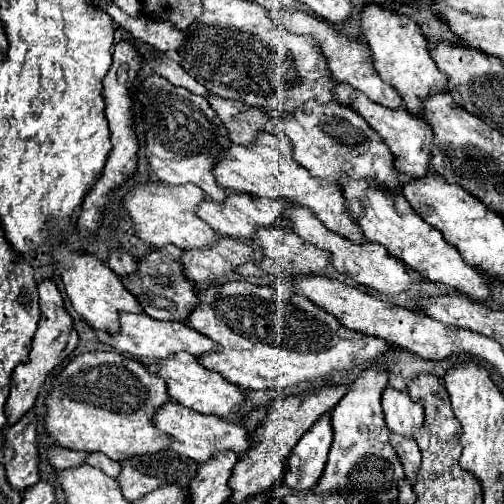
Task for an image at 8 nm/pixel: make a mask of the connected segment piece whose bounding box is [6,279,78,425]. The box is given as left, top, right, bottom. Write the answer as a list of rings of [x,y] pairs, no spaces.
[[[44,279],[38,285],[38,295],[40,295],[40,323],[38,331],[34,335],[34,345],[28,353],[28,363],[22,363],[14,369],[12,373],[12,387],[10,387],[10,397],[6,401],[8,407],[8,425],[16,423],[18,417],[22,417],[36,401],[40,387],[44,385],[46,377],[58,367],[78,345],[78,333],[74,329],[74,321],[64,309],[64,301],[60,295],[60,289],[52,279]]]

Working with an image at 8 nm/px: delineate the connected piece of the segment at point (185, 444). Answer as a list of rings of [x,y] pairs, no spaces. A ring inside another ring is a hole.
[[[166,403],[158,409],[154,415],[154,425],[160,427],[160,431],[168,433],[172,437],[172,449],[184,457],[194,459],[196,463],[210,461],[220,451],[232,451],[238,455],[238,459],[244,459],[250,445],[248,445],[248,431],[240,423],[224,421],[220,417],[212,415],[200,415],[196,411],[188,411],[180,403]]]

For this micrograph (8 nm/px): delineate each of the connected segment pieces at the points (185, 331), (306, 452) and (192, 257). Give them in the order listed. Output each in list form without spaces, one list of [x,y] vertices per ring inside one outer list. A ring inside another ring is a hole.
[[[124,313],[122,331],[118,335],[112,335],[110,343],[112,343],[112,347],[116,347],[122,353],[128,353],[132,357],[148,357],[148,359],[168,359],[180,351],[186,351],[194,357],[202,357],[204,353],[220,351],[220,345],[216,345],[212,339],[198,333],[196,329],[192,329],[184,323],[174,323],[174,321],[156,321],[156,319],[148,317],[146,313],[140,313],[140,315]]]
[[[322,417],[292,449],[296,461],[284,473],[284,485],[294,493],[310,491],[320,479],[332,443],[330,417]]]
[[[220,237],[220,241],[208,249],[184,251],[180,261],[190,281],[214,285],[228,273],[234,273],[236,267],[254,261],[254,249],[246,241],[230,241],[230,237]]]

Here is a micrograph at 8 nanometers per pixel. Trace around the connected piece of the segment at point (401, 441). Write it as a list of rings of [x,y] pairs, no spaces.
[[[392,433],[392,445],[396,445],[396,451],[400,453],[400,461],[406,469],[406,479],[410,483],[416,483],[416,473],[420,469],[420,449],[414,441],[408,441],[404,437],[396,437]]]

